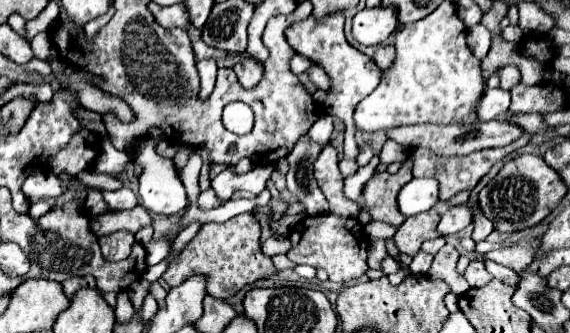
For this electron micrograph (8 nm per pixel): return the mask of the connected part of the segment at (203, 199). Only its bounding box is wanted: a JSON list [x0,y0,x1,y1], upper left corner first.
[198,190,218,210]

